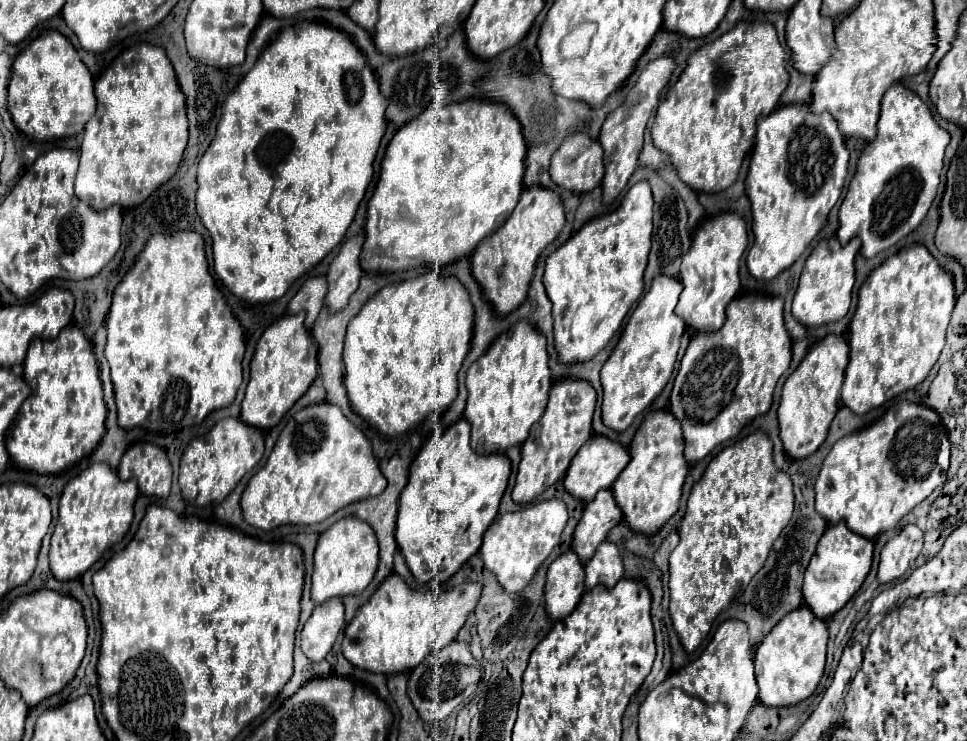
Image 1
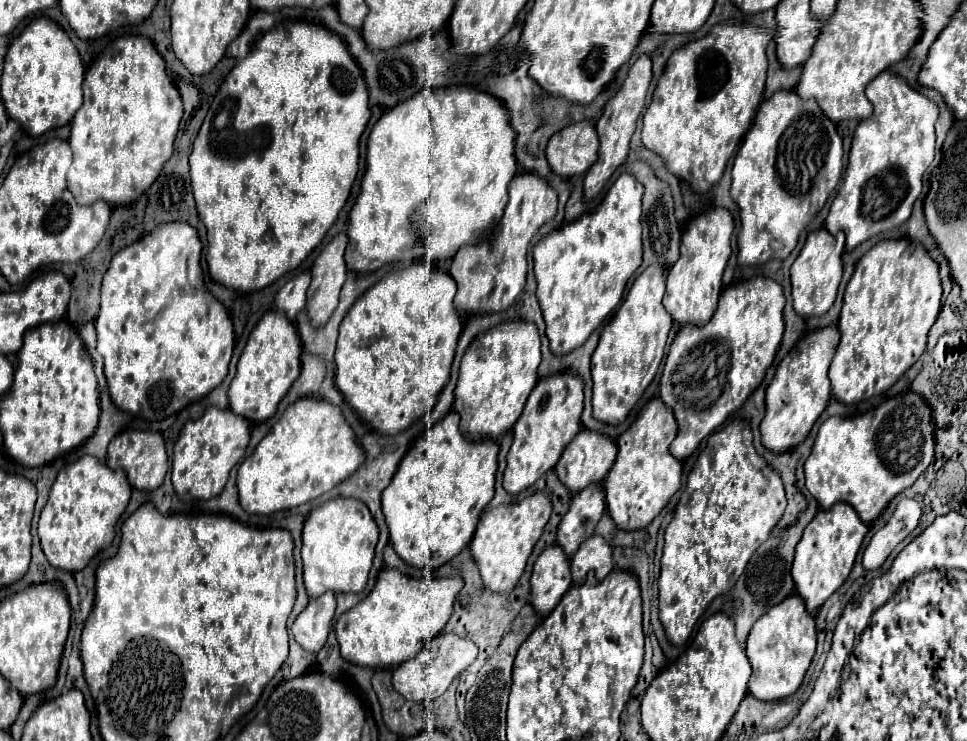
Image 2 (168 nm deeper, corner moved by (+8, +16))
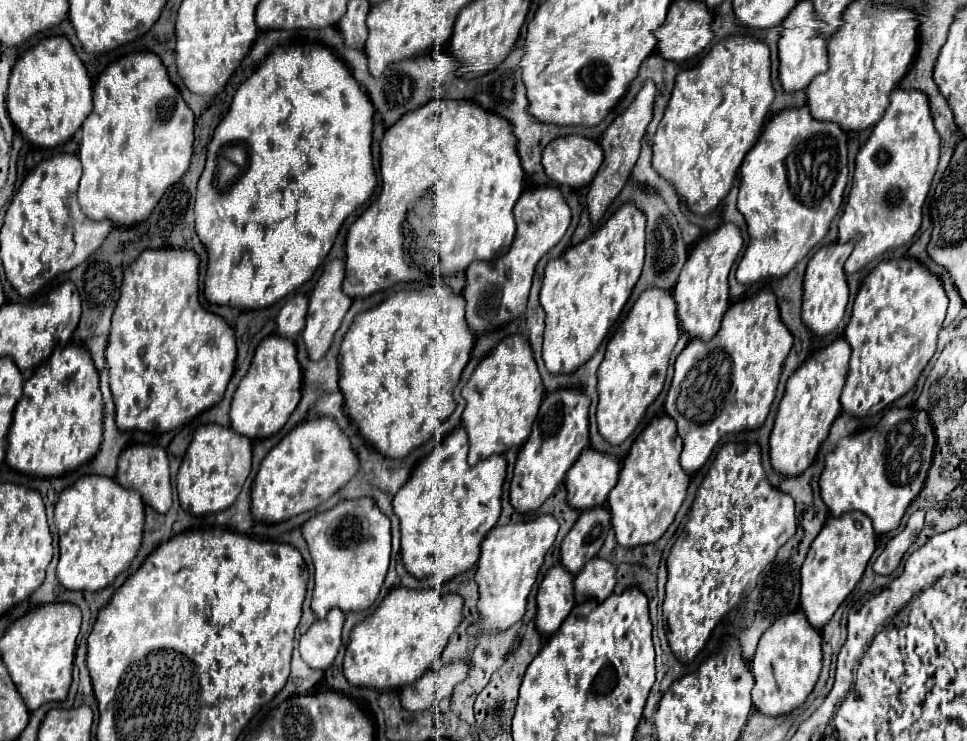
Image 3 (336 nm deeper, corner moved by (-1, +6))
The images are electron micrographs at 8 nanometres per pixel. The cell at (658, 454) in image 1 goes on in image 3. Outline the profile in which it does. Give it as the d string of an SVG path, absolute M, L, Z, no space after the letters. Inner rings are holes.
M666 414L654 418L634 440L628 456L622 462L620 480L608 496L612 528L620 546L634 548L656 542L674 522L688 488L688 474L678 462L680 452L682 438L678 436L676 422Z

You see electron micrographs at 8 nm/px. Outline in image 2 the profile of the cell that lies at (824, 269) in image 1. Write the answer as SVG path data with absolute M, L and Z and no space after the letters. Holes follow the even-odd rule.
M825 228L815 230L807 236L801 254L791 266L791 284L793 284L793 310L799 316L823 316L835 302L839 282L843 276L841 252L845 248L845 233L831 236Z

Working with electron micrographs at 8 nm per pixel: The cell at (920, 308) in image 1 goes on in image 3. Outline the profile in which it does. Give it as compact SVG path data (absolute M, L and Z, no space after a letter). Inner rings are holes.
M916 258L882 260L864 278L854 300L846 340L852 348L840 404L846 414L864 418L904 396L936 352L936 338L948 308L948 296L936 274Z

